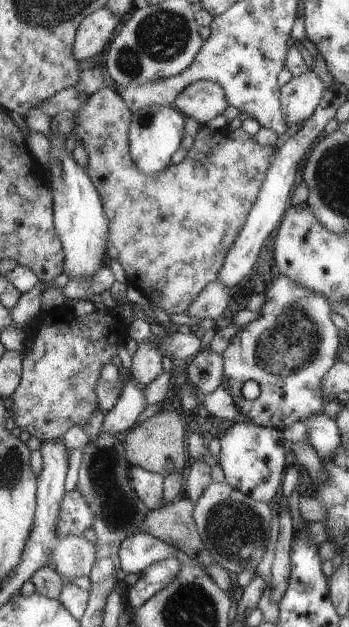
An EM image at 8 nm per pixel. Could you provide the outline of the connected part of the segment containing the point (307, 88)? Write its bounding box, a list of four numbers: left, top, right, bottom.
[279,69,324,133]

